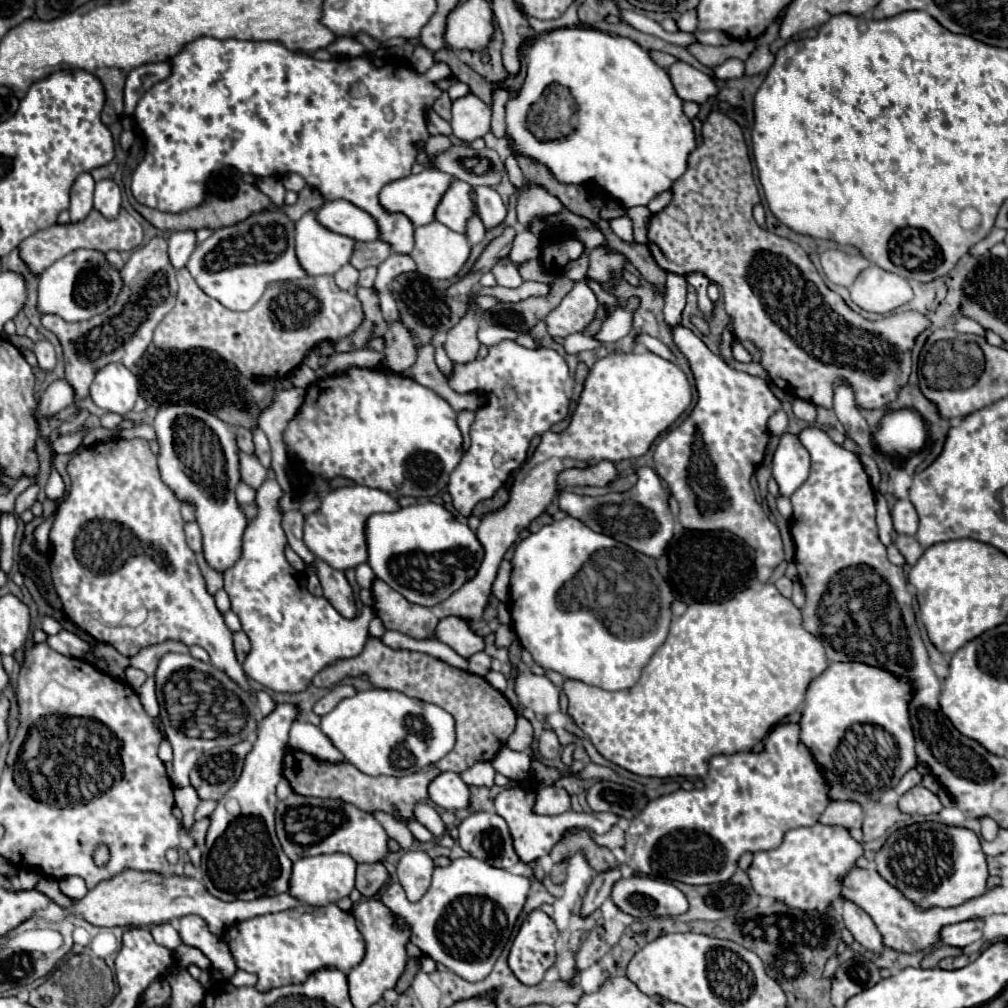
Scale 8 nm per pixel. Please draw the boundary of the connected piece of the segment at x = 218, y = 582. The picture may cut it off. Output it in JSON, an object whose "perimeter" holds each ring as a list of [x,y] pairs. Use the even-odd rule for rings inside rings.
{"perimeter":[[[201,553],[197,555],[197,563],[199,563],[199,567],[201,567],[201,573],[203,573],[203,577],[205,577],[207,591],[209,591],[211,595],[215,595],[215,593],[217,593],[217,591],[223,587],[223,575],[221,575],[219,571],[211,569],[211,567],[207,565],[207,561],[203,559],[203,555],[201,555]]]}

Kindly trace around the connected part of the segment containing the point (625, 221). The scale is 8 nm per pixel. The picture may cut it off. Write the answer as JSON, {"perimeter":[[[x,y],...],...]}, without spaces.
{"perimeter":[[[625,215],[617,221],[611,221],[611,229],[623,239],[623,241],[633,241],[633,229],[631,229],[631,219]]]}

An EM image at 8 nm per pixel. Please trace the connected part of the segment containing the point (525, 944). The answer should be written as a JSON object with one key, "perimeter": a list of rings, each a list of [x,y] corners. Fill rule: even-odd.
{"perimeter":[[[535,909],[527,915],[527,919],[523,921],[523,925],[511,945],[511,951],[509,951],[509,967],[521,983],[537,985],[543,979],[545,971],[555,963],[555,957],[557,957],[557,951],[555,951],[557,935],[559,935],[559,931],[547,913],[543,913],[541,909]]]}

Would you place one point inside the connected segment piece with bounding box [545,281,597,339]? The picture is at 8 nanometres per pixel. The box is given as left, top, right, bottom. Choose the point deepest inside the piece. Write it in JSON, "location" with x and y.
{"location":[576,310]}

